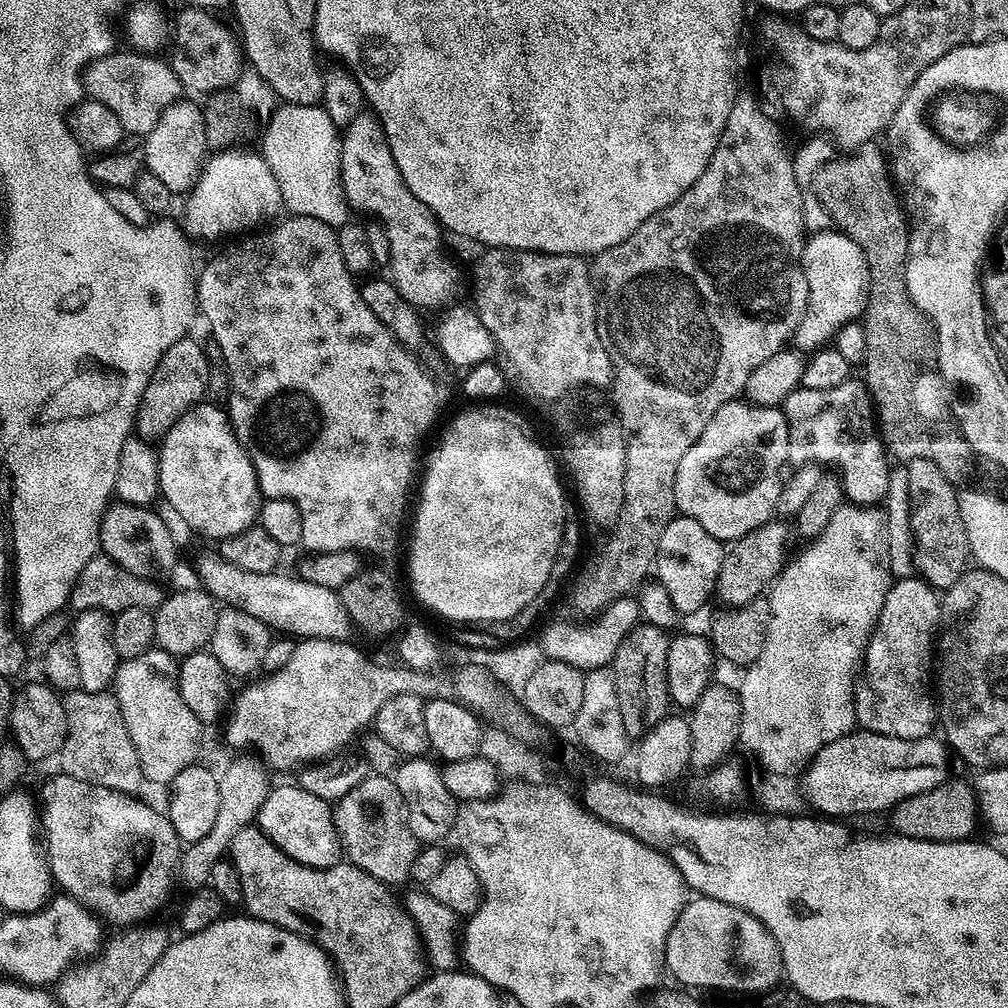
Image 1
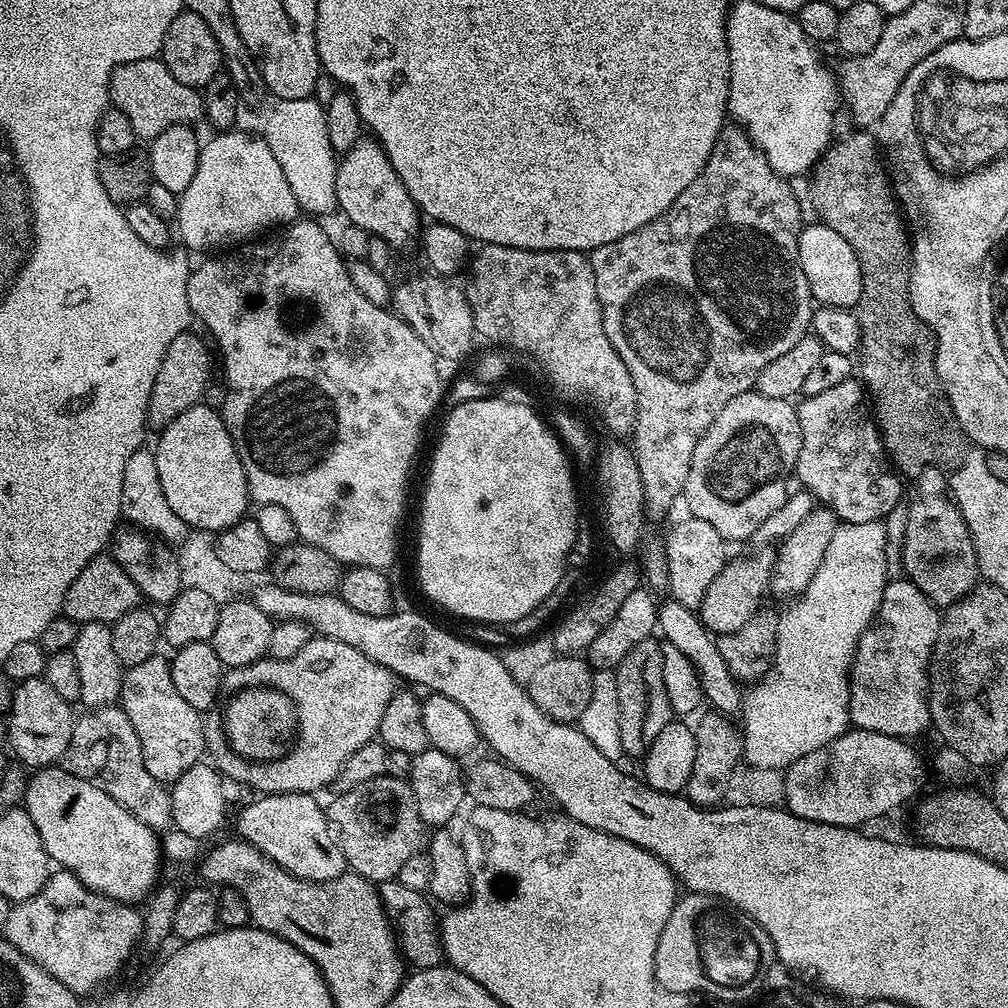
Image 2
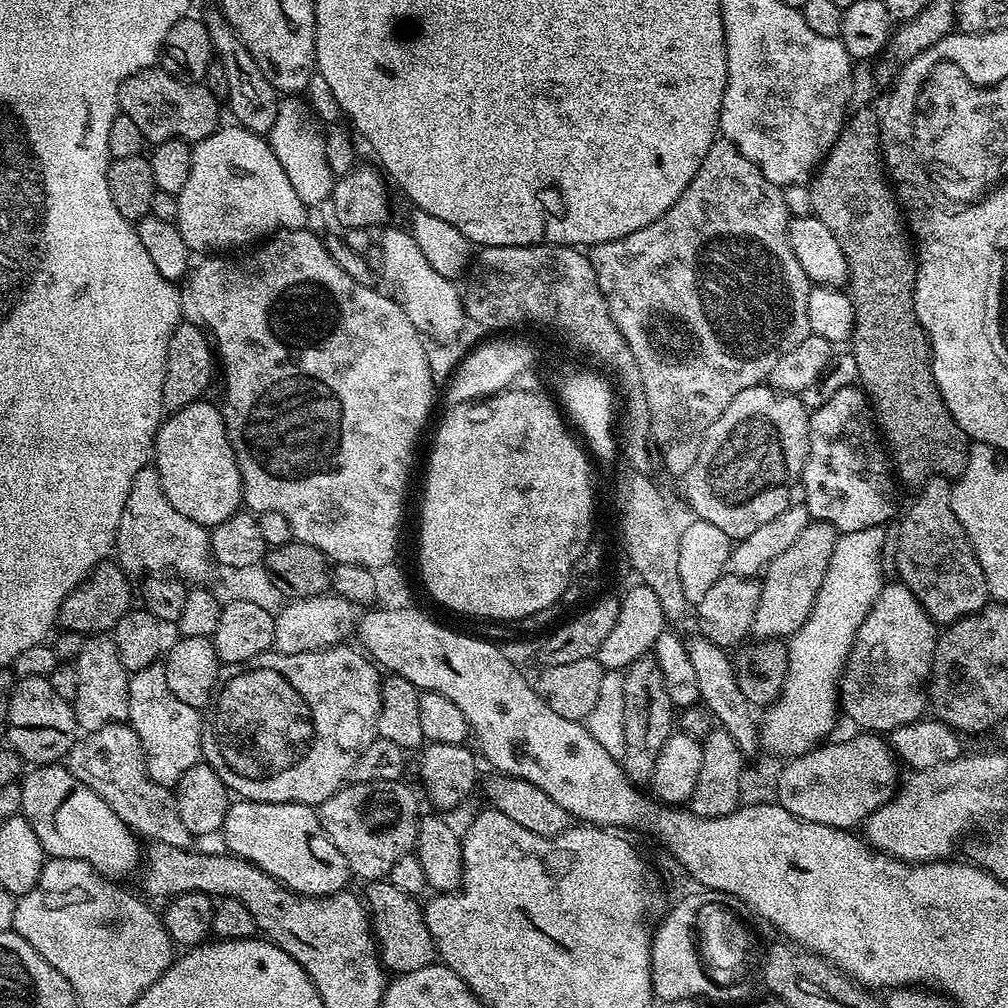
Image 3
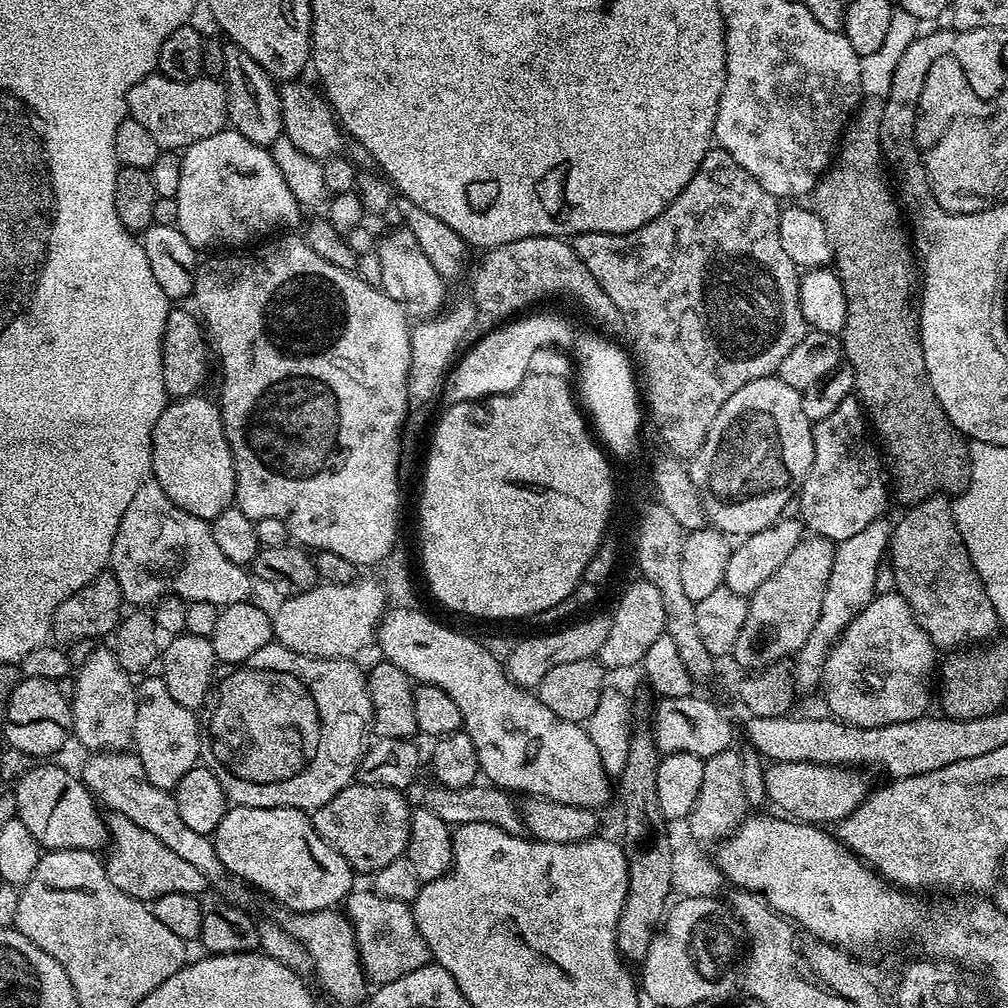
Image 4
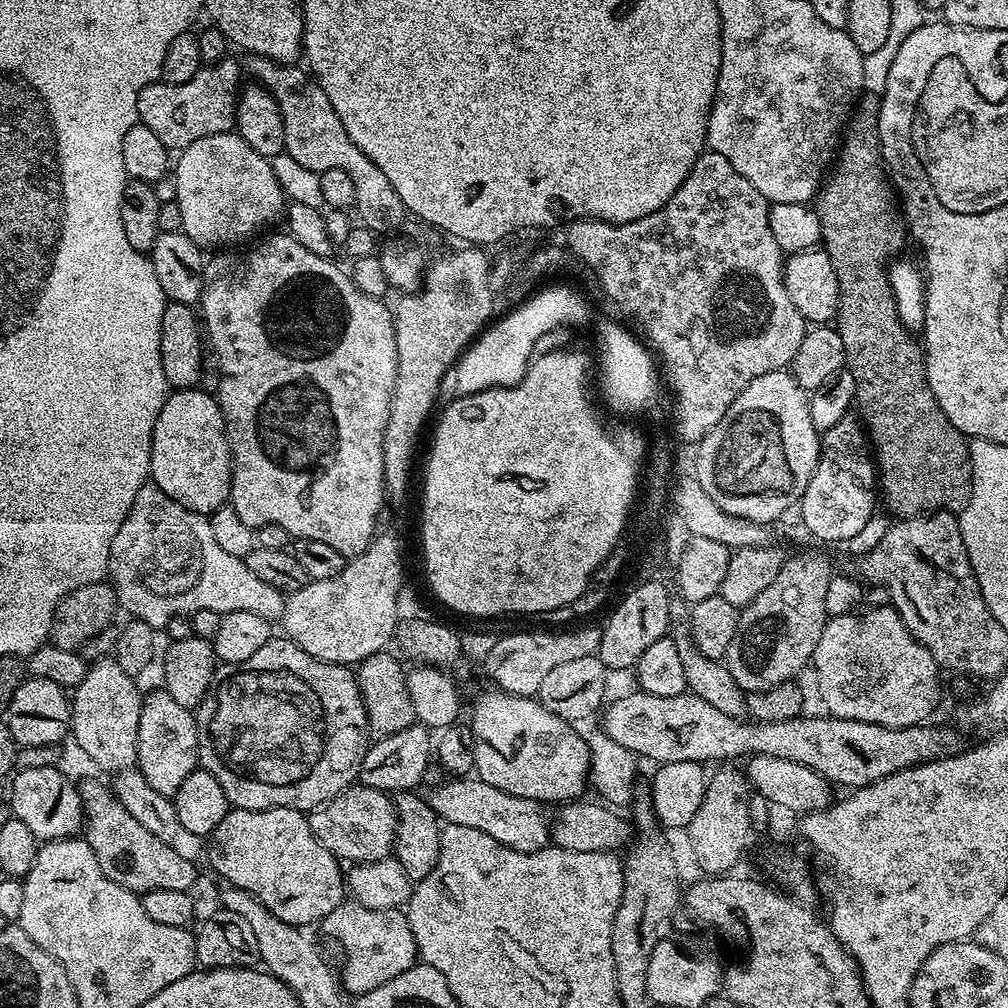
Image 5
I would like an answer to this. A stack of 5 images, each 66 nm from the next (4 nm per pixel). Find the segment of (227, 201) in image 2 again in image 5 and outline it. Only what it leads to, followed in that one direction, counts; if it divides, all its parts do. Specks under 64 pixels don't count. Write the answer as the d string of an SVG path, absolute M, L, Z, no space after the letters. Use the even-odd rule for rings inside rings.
M235 131L223 132L222 134L214 134L206 138L198 138L198 142L194 142L190 146L186 146L179 153L180 161L174 164L174 179L177 186L176 204L182 210L182 230L193 240L194 243L203 246L205 249L212 250L215 244L224 244L220 246L236 246L239 240L244 240L247 236L255 234L259 228L264 228L276 215L283 213L286 208L286 197L282 189L278 186L278 178L274 178L274 170L272 169L272 161L257 151L252 150L250 146Z

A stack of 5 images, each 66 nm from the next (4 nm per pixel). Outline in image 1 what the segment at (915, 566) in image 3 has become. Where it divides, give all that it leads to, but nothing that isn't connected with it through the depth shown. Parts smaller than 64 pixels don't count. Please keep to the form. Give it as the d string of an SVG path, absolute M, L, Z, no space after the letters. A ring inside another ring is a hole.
M914 458L907 461L906 467L908 493L912 503L912 549L916 551L914 554L916 572L919 579L925 580L930 587L946 590L950 586L954 586L954 582L958 582L958 578L970 564L968 535L960 517L958 492L957 489L952 489L955 488L953 481L948 480L946 474L942 474L942 470L938 470L938 466L934 466L934 462L930 462L930 458Z

